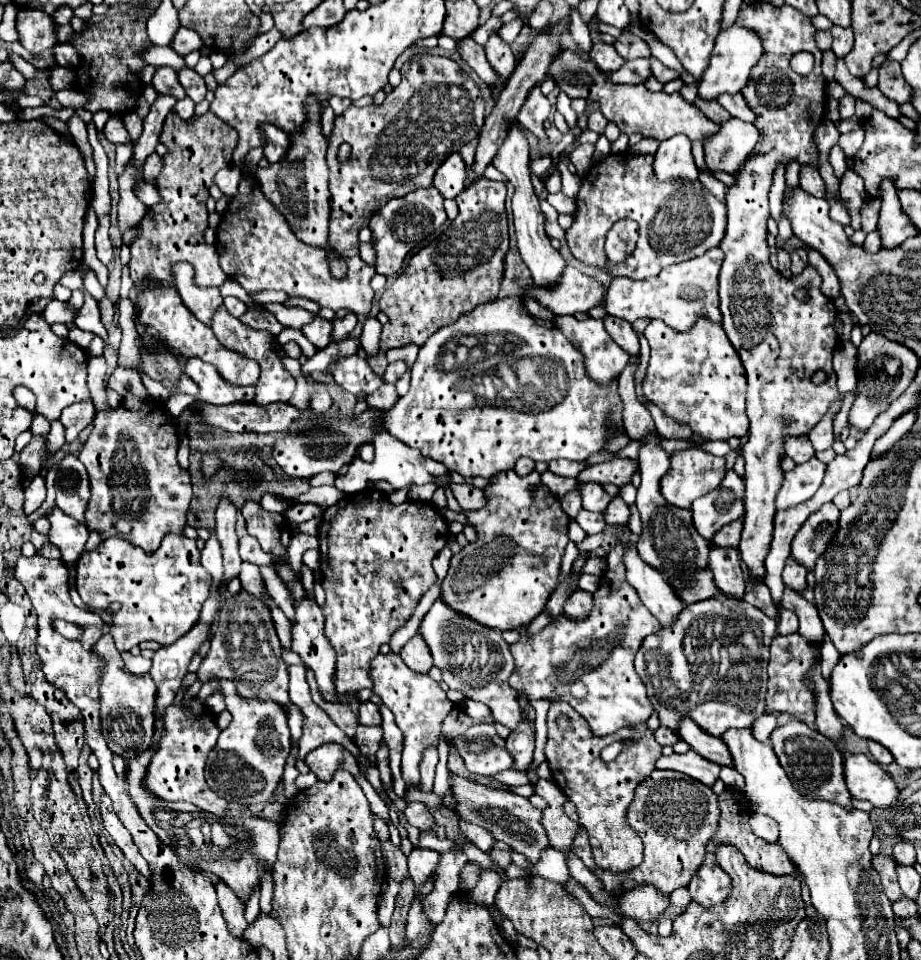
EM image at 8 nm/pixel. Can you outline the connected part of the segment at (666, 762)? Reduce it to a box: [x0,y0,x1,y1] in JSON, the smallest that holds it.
[657,751,719,787]

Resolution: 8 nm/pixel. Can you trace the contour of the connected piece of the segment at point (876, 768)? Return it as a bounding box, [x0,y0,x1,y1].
[845,755,897,807]

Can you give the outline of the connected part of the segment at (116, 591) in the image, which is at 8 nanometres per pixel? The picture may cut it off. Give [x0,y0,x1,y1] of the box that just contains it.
[77,535,213,651]

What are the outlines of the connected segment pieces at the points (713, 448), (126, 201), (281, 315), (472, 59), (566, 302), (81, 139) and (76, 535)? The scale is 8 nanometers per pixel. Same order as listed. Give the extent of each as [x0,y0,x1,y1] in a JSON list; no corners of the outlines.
[[694,441,738,457],[117,163,147,235],[263,303,313,329],[457,37,501,87],[523,267,607,315],[67,113,95,181],[45,507,89,561]]

